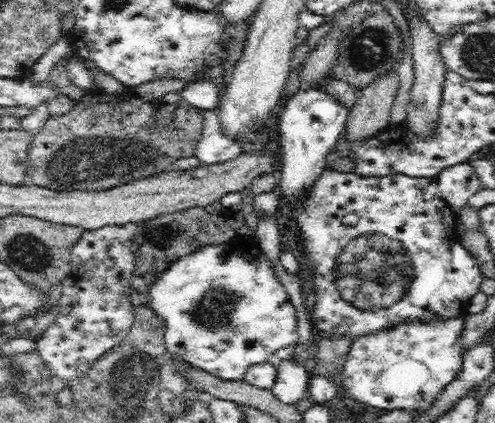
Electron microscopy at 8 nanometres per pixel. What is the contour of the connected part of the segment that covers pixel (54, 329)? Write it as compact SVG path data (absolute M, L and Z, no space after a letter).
M125 226L86 230L70 251L70 274L62 281L55 321L35 339L39 355L61 380L79 380L103 353L117 346L134 323L131 277L135 258Z

